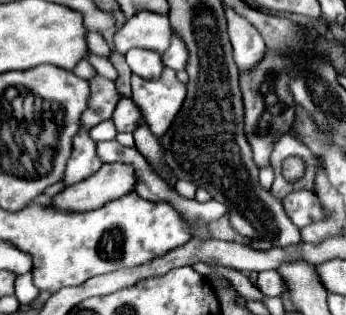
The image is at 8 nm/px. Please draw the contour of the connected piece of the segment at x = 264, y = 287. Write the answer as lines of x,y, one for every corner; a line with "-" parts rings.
266,270
258,274
256,286
264,296
282,296
286,292
286,284
276,270

